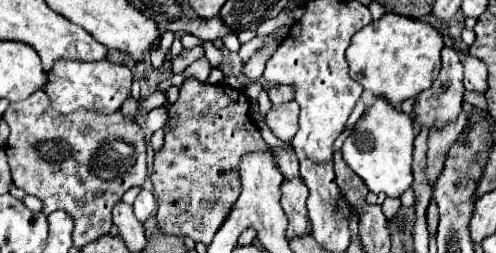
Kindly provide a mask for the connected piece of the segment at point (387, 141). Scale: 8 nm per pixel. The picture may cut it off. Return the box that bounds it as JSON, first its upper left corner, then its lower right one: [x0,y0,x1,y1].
[343,97,415,197]

